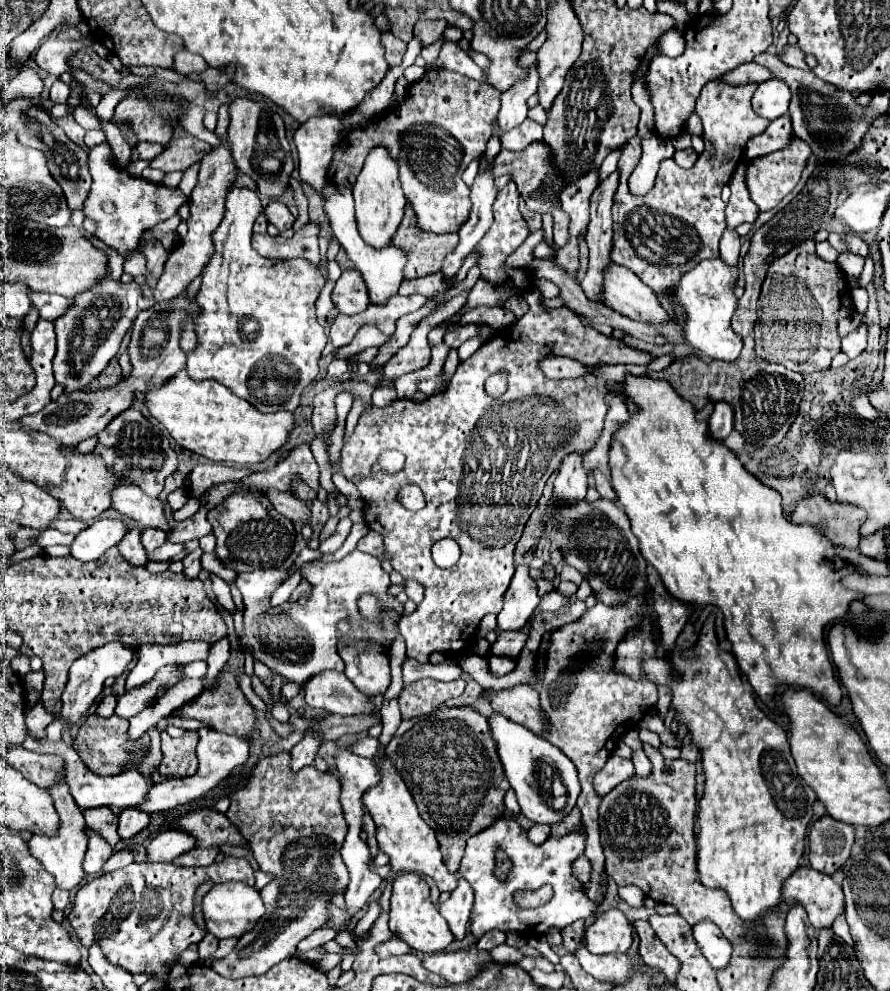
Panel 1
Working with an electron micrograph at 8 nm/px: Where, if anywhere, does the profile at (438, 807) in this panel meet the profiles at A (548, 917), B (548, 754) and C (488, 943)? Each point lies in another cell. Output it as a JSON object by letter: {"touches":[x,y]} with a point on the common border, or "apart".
{"A":{"touches":[472,835]},"B":{"touches":[498,754]},"C":"apart"}

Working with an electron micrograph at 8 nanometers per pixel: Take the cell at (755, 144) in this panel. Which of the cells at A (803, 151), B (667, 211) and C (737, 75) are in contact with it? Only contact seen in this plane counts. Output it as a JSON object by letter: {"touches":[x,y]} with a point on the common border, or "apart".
{"A":{"touches":[772,152]},"B":{"touches":[752,137]},"C":"apart"}

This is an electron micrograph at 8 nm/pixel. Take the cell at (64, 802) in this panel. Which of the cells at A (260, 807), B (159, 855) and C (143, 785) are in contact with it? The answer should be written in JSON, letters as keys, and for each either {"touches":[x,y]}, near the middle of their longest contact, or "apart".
{"A":"apart","B":"apart","C":{"touches":[73,797]}}

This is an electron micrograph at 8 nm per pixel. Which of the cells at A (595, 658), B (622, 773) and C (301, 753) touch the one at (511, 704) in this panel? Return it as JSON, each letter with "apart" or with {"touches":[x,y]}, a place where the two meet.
{"A":{"touches":[542,712]},"B":"apart","C":"apart"}

